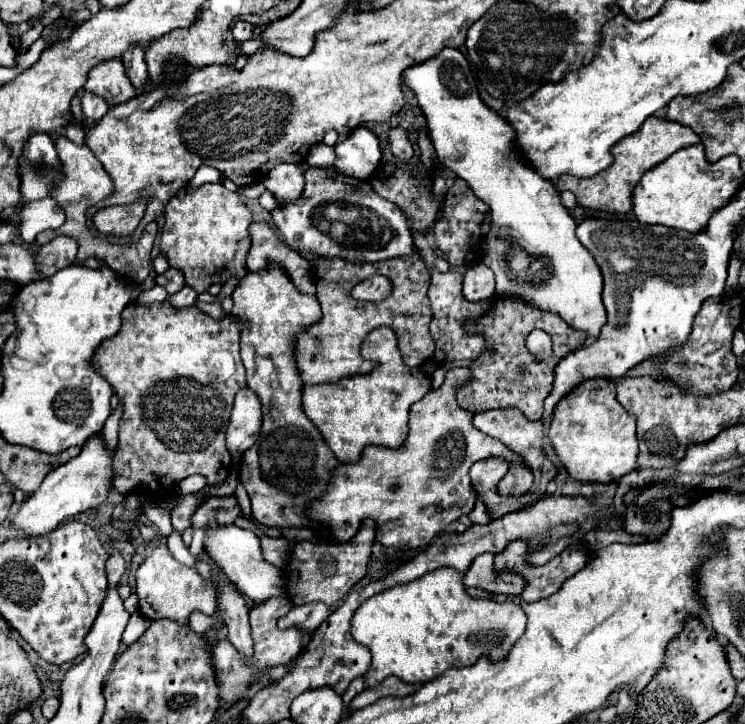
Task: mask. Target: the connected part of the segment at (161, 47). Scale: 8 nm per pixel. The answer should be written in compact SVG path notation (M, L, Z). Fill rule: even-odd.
M201 11L200 19L188 27L188 29L176 29L168 35L162 35L160 39L152 41L146 49L146 63L148 63L148 75L150 79L160 79L160 71L164 71L164 59L168 55L180 55L180 59L188 59L188 67L200 69L206 65L234 65L236 63L236 51L234 43L226 41L228 35L228 21L222 17L216 17L214 13Z

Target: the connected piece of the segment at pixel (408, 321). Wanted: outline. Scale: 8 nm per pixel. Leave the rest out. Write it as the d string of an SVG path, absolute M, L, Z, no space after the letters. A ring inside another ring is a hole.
M420 255L396 257L380 263L344 263L344 259L318 259L316 287L322 305L322 321L312 325L296 341L296 363L304 383L338 383L344 377L370 373L378 367L360 355L360 347L368 333L376 327L390 327L398 339L398 351L408 367L418 367L434 353L434 341L428 325L432 319L430 303L426 297L430 273ZM370 275L384 275L392 281L394 291L380 305L354 299L352 289Z

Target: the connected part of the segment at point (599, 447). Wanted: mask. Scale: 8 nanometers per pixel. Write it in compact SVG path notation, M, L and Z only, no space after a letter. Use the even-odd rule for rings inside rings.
M590 379L574 387L554 409L548 429L560 463L578 481L610 483L638 467L638 439L634 417L616 399L616 383L610 379Z

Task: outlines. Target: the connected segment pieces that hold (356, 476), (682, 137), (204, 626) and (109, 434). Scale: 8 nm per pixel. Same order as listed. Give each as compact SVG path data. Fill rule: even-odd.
M468 367L450 369L446 373L446 381L438 389L428 391L416 405L412 405L410 433L402 447L388 449L370 445L364 449L358 463L338 465L332 481L328 483L328 491L320 501L312 503L312 511L306 515L326 523L332 539L340 543L356 535L364 519L374 519L376 537L384 547L426 547L446 525L456 521L460 515L468 515L476 503L476 495L472 493L472 487L460 483L460 479L470 479L470 465L488 455L506 453L506 457L510 457L508 449L500 441L486 437L482 431L472 427L472 413L462 411L462 407L456 403L456 387L468 383L470 377L472 371L468 371ZM442 443L446 451L454 451L456 457L464 457L464 461L452 469L452 475L448 477L440 477L436 473L436 449L442 447Z
M652 115L652 119L646 119L636 133L620 139L620 143L616 143L612 147L614 163L608 169L604 169L604 171L600 171L600 175L594 175L588 179L560 177L556 181L556 189L572 191L578 197L578 205L582 205L582 207L602 209L602 211L612 211L612 213L628 213L632 209L632 191L634 191L638 179L654 165L666 161L672 153L684 149L684 147L690 147L690 145L698 145L698 143L702 143L700 135L696 135L686 125Z
M194 611L189 617L190 628L199 634L206 634L209 629L218 624L223 624L223 622L216 613L206 616L199 611Z
M119 401L117 408L112 411L104 425L104 441L108 447L116 447L118 443L119 423L123 416L123 403Z

